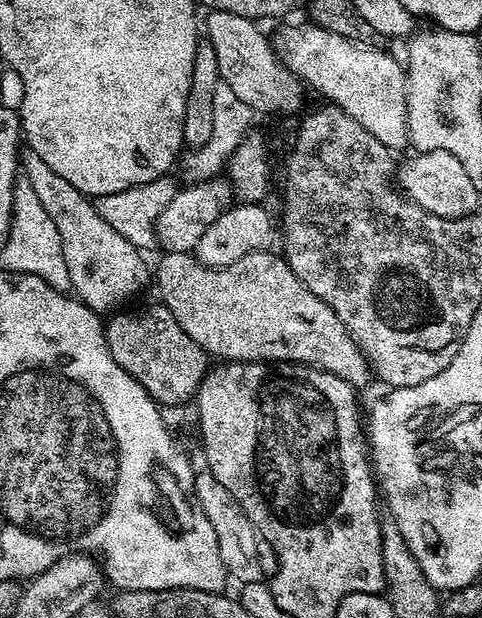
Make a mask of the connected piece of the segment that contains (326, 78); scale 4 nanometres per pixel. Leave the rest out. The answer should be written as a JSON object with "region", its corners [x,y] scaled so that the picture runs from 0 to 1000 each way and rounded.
{"region":[[[633,39],[618,49],[618,74],[589,94],[604,120],[637,141],[662,146],[678,167],[703,172],[739,201],[755,201],[788,233],[811,239],[842,236],[851,222],[842,186],[842,117],[832,99],[824,100],[793,81],[774,81],[734,61],[697,58],[656,39]]]}

